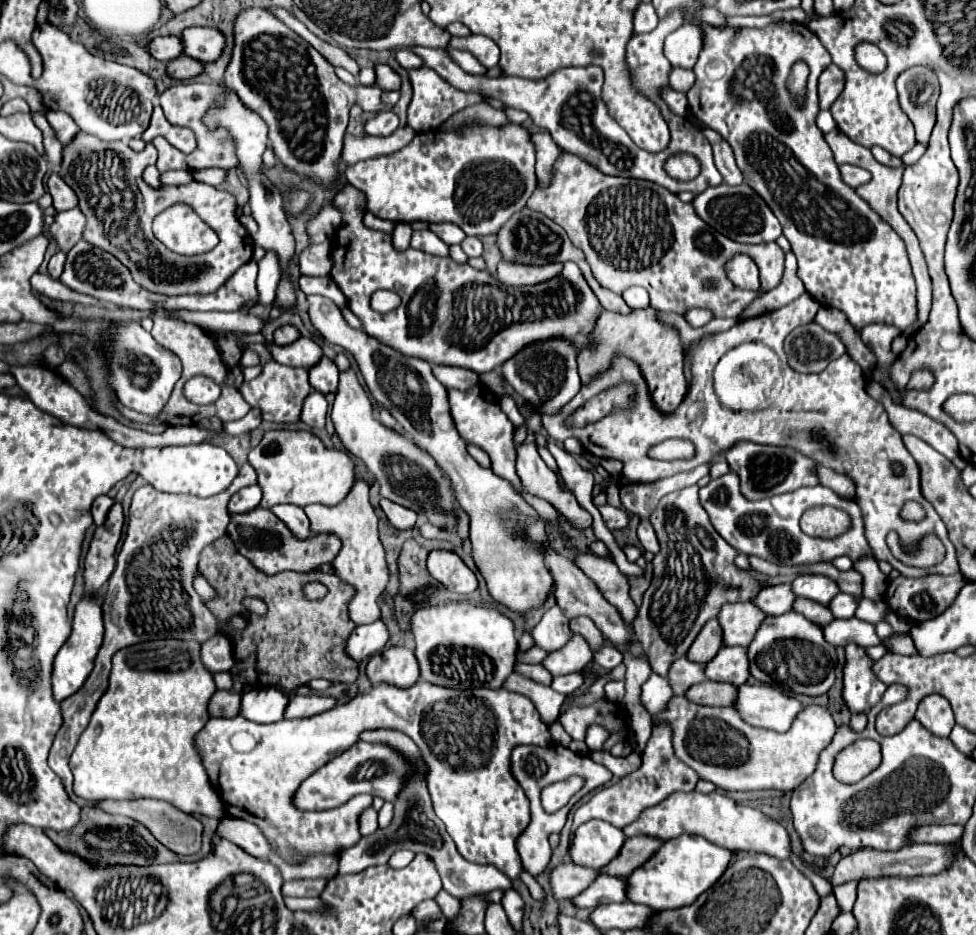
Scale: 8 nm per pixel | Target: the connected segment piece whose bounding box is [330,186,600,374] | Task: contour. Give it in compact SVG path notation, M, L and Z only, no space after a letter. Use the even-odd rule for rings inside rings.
M346 186L342 192L338 192L336 206L344 210L344 222L332 240L334 270L330 276L338 284L338 288L342 288L348 300L348 308L360 318L362 330L368 336L376 338L380 344L390 346L404 356L422 358L430 364L470 368L478 374L484 374L484 372L494 370L496 366L502 366L502 362L506 362L506 358L512 358L518 350L522 350L526 342L538 342L542 338L562 336L562 338L572 340L578 346L578 350L586 346L588 332L594 328L600 316L600 306L598 306L594 292L586 284L580 268L574 262L566 262L562 274L558 278L552 278L550 282L528 286L528 288L510 288L510 286L502 286L488 272L476 270L468 264L458 264L450 256L444 256L444 258L432 256L414 248L396 252L392 248L390 234L368 230L362 226L362 212L366 204L364 204L362 194L352 186ZM380 288L400 294L402 304L388 314L374 312L370 308L370 296Z

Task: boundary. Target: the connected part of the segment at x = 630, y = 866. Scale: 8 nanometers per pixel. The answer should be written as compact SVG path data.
M638 836L638 838L628 838L620 850L620 854L606 864L600 874L608 874L608 876L626 876L632 874L638 866L642 866L642 862L646 862L656 850L658 846L662 846L662 842L654 840L654 838L646 838L646 836Z

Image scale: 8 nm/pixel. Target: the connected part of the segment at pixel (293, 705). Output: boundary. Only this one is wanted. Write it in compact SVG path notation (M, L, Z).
M294 696L284 710L284 718L310 718L314 714L330 710L332 706L336 706L336 700L328 696Z

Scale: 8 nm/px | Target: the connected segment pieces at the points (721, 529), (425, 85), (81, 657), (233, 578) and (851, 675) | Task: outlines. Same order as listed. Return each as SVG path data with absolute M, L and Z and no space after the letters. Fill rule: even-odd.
M728 472L716 480L710 480L704 488L700 488L700 502L702 502L704 510L708 512L710 522L716 528L716 532L740 554L752 554L752 556L764 558L768 562L774 562L774 564L794 566L794 564L832 562L838 556L850 556L854 560L854 558L860 558L862 554L870 552L870 546L862 534L862 514L858 510L858 504L854 500L844 500L844 498L836 496L834 492L830 492L824 486L802 488L802 490L794 490L790 494L780 494L780 496L752 502L740 494L738 474ZM824 504L848 512L848 516L852 518L852 530L846 530L844 534L830 538L830 540L806 536L798 526L800 516L808 508L824 506Z
M420 66L420 68L412 68L408 70L410 76L410 84L412 84L412 102L408 106L408 126L416 132L426 132L426 130L436 130L448 116L452 116L468 106L483 102L485 99L479 94L465 93L456 90L450 85L446 85L444 80L430 70L428 66Z
M82 598L80 600L80 604L76 606L76 612L74 612L74 618L72 618L72 632L70 632L66 644L60 648L60 652L54 658L52 694L54 694L54 700L58 700L58 702L72 696L86 682L86 678L94 666L94 656L102 644L102 634L104 634L100 602L102 602L100 598Z
M228 536L218 538L202 550L198 570L216 590L216 596L204 604L222 626L226 626L230 618L244 614L240 604L244 596L256 596L268 606L266 616L260 618L250 614L246 628L230 634L234 646L234 668L230 674L234 678L232 690L236 694L240 694L244 686L280 686L282 692L290 696L296 688L308 684L314 678L346 684L356 682L358 664L352 662L352 658L346 658L344 652L346 638L354 630L354 624L348 618L348 602L354 596L354 588L346 586L334 574L324 572L280 572L274 576L264 574L262 570L254 568L248 558L238 554L234 542ZM312 580L328 586L328 594L322 600L304 598L302 584Z
M854 644L846 646L842 698L844 698L846 708L852 714L868 712L872 706L880 702L880 698L886 692L886 684L882 684L874 676L870 666L872 666L872 660L866 656L864 648L854 646Z

